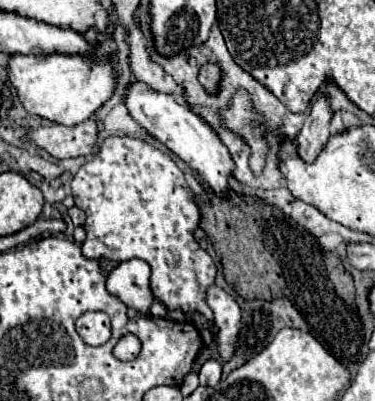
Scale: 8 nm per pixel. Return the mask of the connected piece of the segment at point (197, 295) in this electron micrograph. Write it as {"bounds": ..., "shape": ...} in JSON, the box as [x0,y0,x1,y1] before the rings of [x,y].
{"bounds":[72,137,216,333],"shape":[[[108,137],[108,139],[104,139],[104,143],[102,143],[98,155],[96,155],[92,161],[88,161],[86,165],[82,165],[80,171],[74,175],[74,179],[72,179],[72,195],[74,195],[76,207],[80,207],[80,209],[86,213],[86,225],[84,225],[84,229],[86,229],[86,241],[82,243],[82,255],[84,255],[84,257],[88,257],[88,259],[102,259],[102,257],[104,257],[104,259],[112,259],[112,261],[118,261],[118,263],[120,263],[120,261],[134,259],[134,257],[146,261],[146,263],[150,265],[150,269],[152,269],[152,275],[150,275],[152,295],[154,295],[168,311],[176,311],[176,309],[178,309],[178,311],[184,311],[184,313],[190,313],[190,311],[202,313],[209,321],[209,330],[213,333],[211,327],[214,325],[214,318],[210,307],[206,305],[206,291],[208,291],[208,287],[214,285],[216,265],[214,265],[212,257],[210,257],[204,249],[200,249],[200,245],[194,241],[194,231],[196,231],[196,227],[200,225],[200,209],[198,209],[198,205],[194,203],[194,193],[190,191],[190,187],[188,187],[188,183],[186,183],[186,179],[184,179],[184,173],[176,167],[176,163],[174,163],[166,153],[154,149],[152,145],[148,145],[146,141],[140,141],[140,139],[132,139],[132,137]]]}

